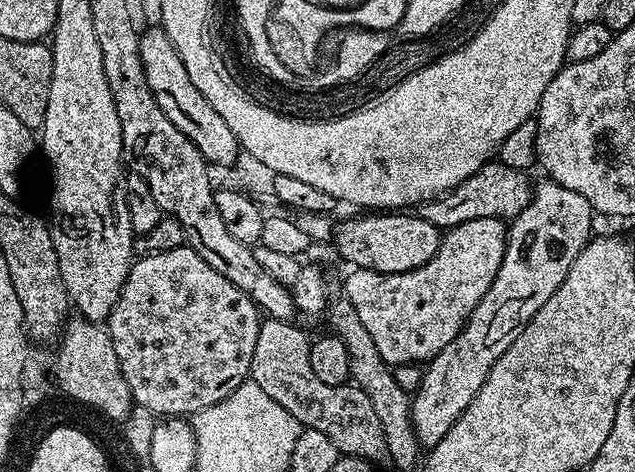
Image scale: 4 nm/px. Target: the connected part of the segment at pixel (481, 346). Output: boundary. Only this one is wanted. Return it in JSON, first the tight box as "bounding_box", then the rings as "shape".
{"bounding_box":[411,179,595,449],"shape":[[[546,179],[544,183],[538,183],[534,187],[533,197],[527,210],[513,217],[508,225],[503,262],[499,266],[499,274],[495,274],[495,282],[491,282],[487,294],[483,294],[479,306],[475,306],[463,330],[459,330],[459,334],[455,334],[455,338],[451,338],[451,342],[447,342],[447,346],[439,350],[437,357],[428,361],[423,382],[417,391],[412,393],[411,418],[417,441],[421,443],[422,449],[434,448],[443,438],[443,434],[447,434],[447,430],[455,426],[463,410],[471,406],[475,394],[479,394],[483,382],[487,382],[487,374],[491,366],[495,366],[495,362],[503,358],[511,342],[515,342],[515,338],[519,338],[519,334],[529,325],[531,318],[539,314],[543,302],[547,302],[547,298],[551,298],[551,294],[559,290],[563,278],[567,278],[571,270],[571,262],[579,258],[583,246],[588,244],[594,235],[595,213],[587,198],[583,198],[583,194],[575,194],[575,190],[567,190],[559,186],[551,179]]]}

